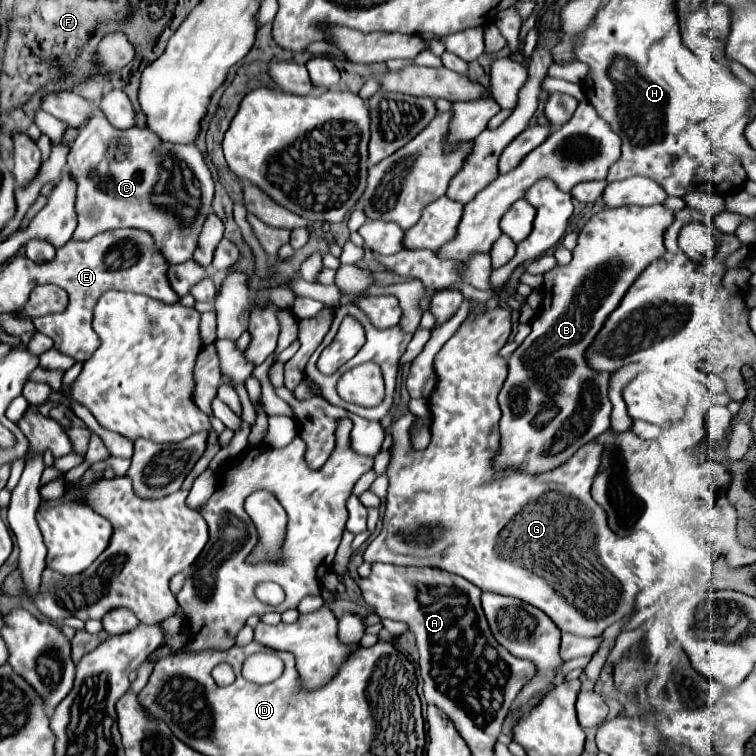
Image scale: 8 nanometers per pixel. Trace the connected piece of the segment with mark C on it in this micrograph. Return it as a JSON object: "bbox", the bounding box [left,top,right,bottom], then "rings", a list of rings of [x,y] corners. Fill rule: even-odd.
{"bbox":[41,92,213,264],"rings":[[[55,92],[47,96],[41,104],[41,108],[59,120],[65,120],[71,126],[83,126],[91,116],[91,120],[79,130],[77,138],[73,140],[71,154],[67,158],[67,172],[77,182],[77,198],[75,198],[75,210],[77,210],[77,228],[73,238],[77,240],[89,240],[99,232],[113,230],[113,228],[137,228],[153,234],[153,242],[157,250],[161,250],[163,258],[169,264],[185,262],[193,256],[197,248],[197,238],[201,234],[201,228],[205,224],[205,218],[211,214],[211,200],[213,200],[213,178],[211,172],[203,160],[203,154],[189,144],[169,144],[161,142],[157,134],[153,134],[149,128],[129,128],[119,130],[109,124],[109,120],[99,114],[99,106],[91,100],[81,98],[75,92]]]}

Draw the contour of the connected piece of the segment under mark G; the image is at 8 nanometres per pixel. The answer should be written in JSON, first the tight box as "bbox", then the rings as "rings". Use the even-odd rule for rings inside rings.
{"bbox":[365,300,657,636],"rings":[[[471,300],[471,310],[469,316],[463,320],[463,324],[459,326],[459,330],[443,344],[443,348],[437,352],[433,368],[435,368],[435,376],[437,376],[437,390],[429,396],[427,404],[431,410],[431,442],[425,450],[413,450],[411,442],[409,442],[409,426],[413,422],[413,414],[407,412],[403,414],[399,420],[395,420],[391,426],[387,426],[385,430],[391,434],[393,444],[391,444],[391,460],[387,464],[385,476],[389,478],[389,490],[387,490],[387,510],[385,510],[385,518],[383,518],[383,532],[381,536],[377,536],[365,550],[365,562],[387,562],[387,564],[403,564],[403,566],[433,566],[433,568],[441,568],[445,572],[453,572],[457,576],[463,576],[465,580],[473,582],[477,588],[481,588],[483,592],[497,592],[503,596],[513,596],[519,598],[539,610],[543,610],[561,632],[571,632],[577,636],[601,636],[605,628],[609,628],[611,624],[619,622],[621,618],[629,616],[635,610],[635,596],[647,586],[653,584],[657,580],[657,572],[655,572],[655,544],[649,542],[645,532],[635,532],[631,536],[617,536],[613,534],[613,530],[609,530],[607,526],[607,514],[605,510],[591,498],[591,482],[599,470],[601,464],[601,456],[603,456],[603,446],[599,442],[587,442],[585,446],[581,446],[581,450],[577,450],[577,454],[573,454],[573,458],[569,458],[569,462],[563,462],[557,470],[549,470],[545,474],[525,474],[523,470],[495,470],[493,468],[493,458],[499,450],[499,418],[501,418],[501,410],[497,404],[497,394],[507,378],[507,360],[499,356],[499,350],[505,346],[507,338],[511,334],[511,312],[507,308],[487,308],[483,302],[479,300]]]}

